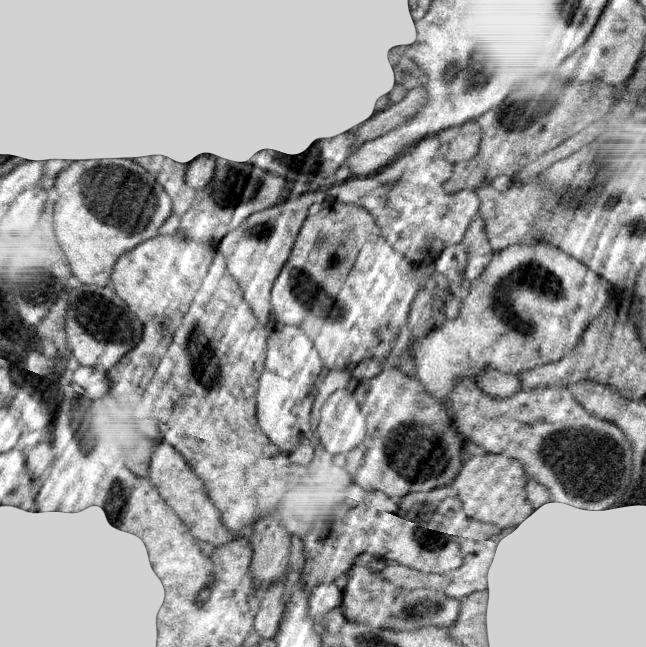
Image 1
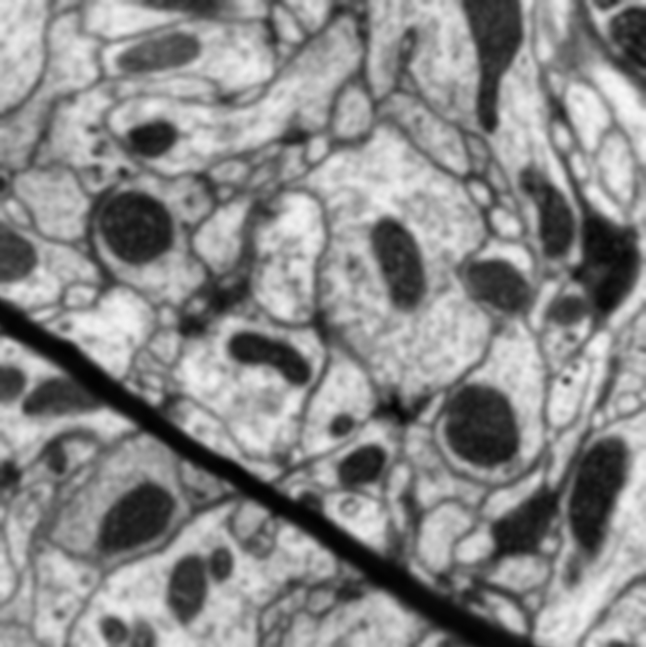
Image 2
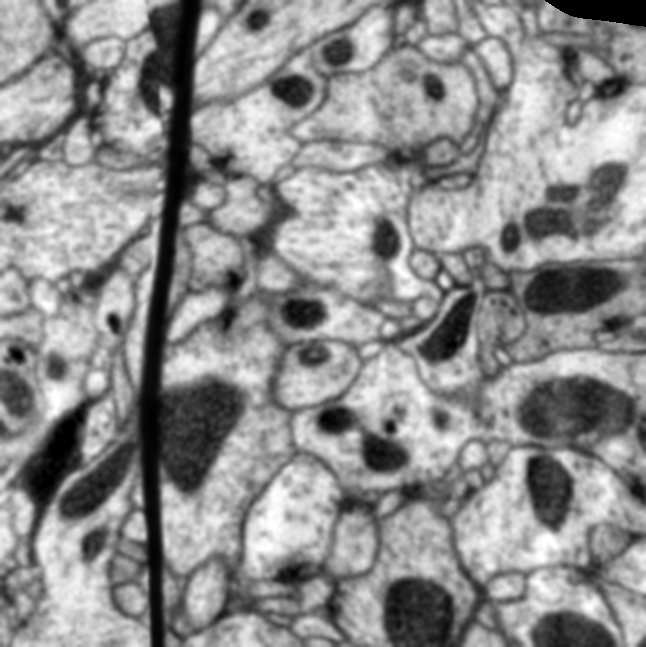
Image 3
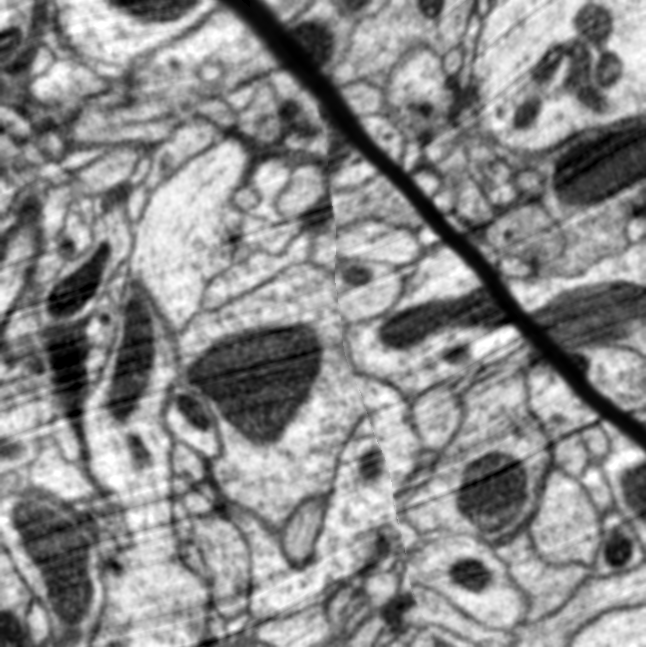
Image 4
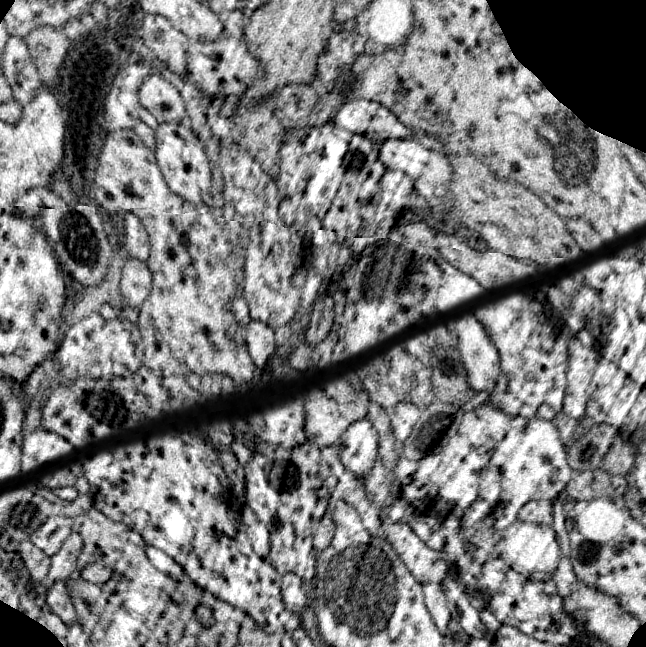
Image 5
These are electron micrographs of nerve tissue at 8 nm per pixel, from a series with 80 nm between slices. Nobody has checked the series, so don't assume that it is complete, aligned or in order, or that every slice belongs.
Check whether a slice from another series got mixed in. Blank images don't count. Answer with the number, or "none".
5

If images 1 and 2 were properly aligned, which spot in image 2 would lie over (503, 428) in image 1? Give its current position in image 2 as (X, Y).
(73, 266)

